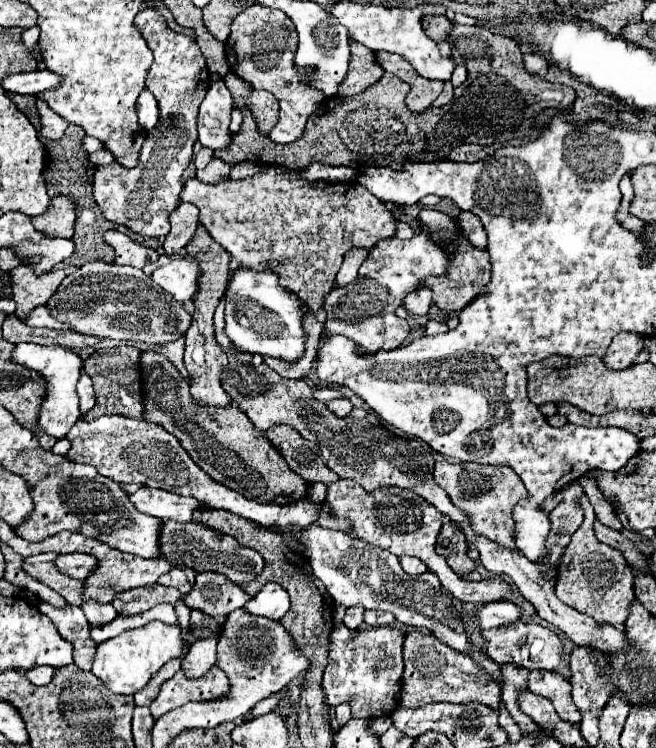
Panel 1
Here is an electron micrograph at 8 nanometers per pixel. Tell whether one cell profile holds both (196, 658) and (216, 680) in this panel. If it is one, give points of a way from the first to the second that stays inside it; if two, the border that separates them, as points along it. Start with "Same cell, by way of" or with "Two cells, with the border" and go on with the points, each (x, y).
Two cells, with the border (181, 669), (184, 670), (186, 676), (200, 677), (215, 665)

